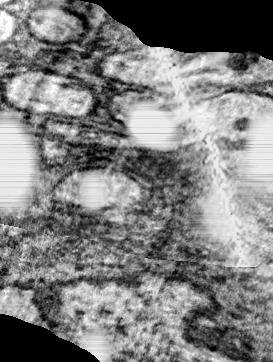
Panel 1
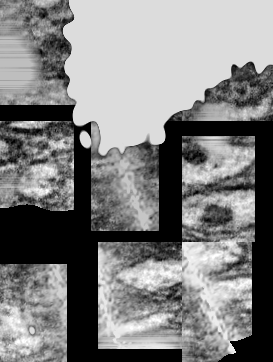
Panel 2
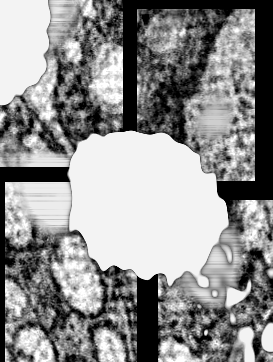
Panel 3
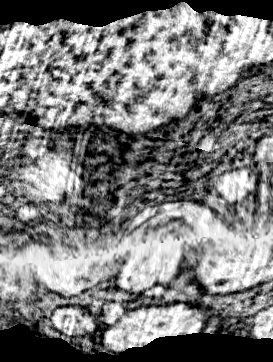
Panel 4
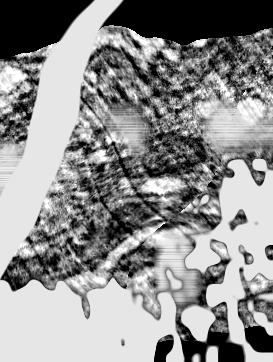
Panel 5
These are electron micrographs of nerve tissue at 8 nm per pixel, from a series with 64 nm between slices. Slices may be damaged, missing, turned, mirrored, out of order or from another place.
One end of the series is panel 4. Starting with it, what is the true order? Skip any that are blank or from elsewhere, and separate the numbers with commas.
4, 3, 1, 2, 5

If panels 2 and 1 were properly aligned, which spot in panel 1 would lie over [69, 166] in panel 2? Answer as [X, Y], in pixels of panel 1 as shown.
[12, 26]

